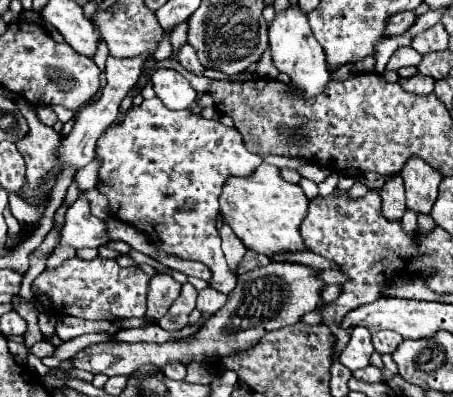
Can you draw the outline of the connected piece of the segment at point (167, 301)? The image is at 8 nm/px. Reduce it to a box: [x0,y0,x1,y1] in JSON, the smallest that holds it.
[147,275,181,321]

